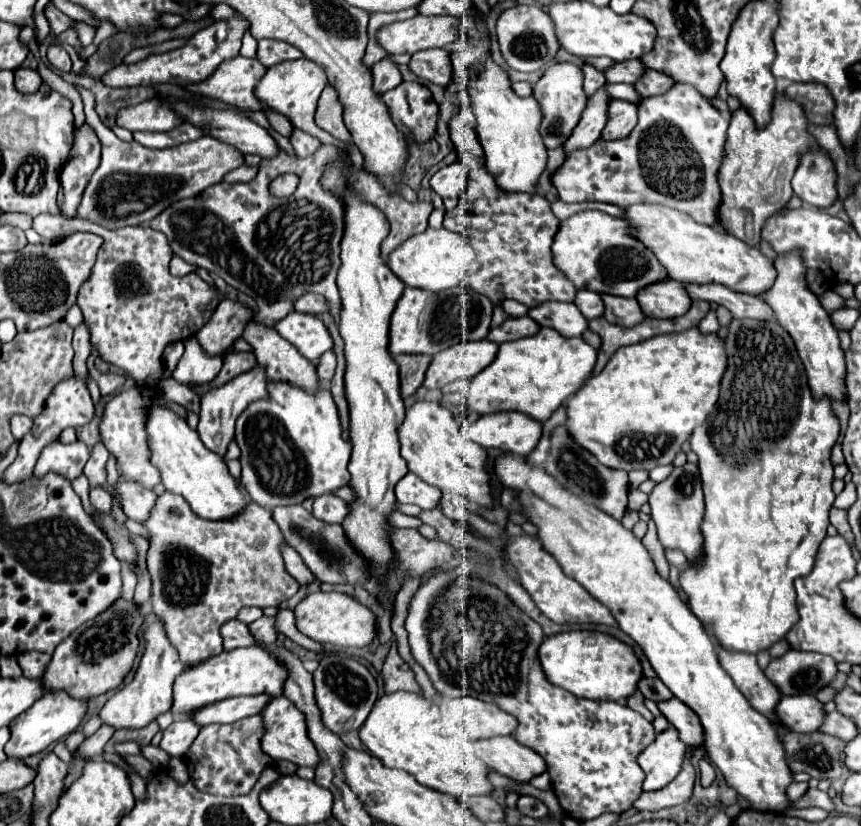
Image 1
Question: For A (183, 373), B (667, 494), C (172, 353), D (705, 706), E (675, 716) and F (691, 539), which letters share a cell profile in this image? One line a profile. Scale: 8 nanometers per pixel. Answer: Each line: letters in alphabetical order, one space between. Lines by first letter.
A
B F
C
D
E

